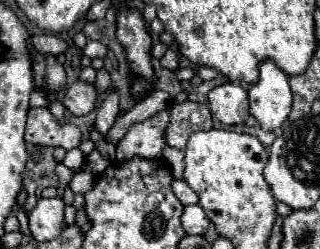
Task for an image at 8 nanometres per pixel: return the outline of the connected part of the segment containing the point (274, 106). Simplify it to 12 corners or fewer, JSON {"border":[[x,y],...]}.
{"border":[[270,59],[248,87],[250,113],[262,129],[290,115],[288,75]]}

